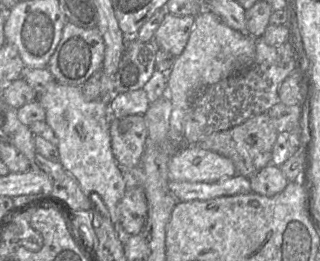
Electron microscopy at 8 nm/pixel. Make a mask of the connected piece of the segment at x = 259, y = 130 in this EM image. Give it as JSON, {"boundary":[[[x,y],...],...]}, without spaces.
{"boundary":[[[263,113],[251,117],[242,124],[228,130],[213,133],[196,145],[231,159],[237,175],[251,178],[271,163],[272,150],[278,134],[269,115]]]}

